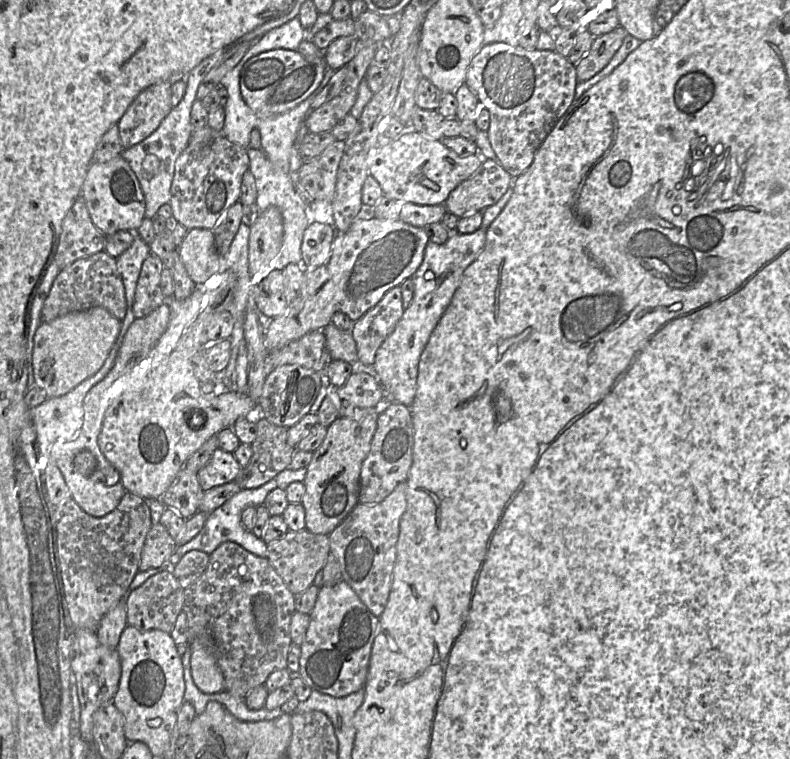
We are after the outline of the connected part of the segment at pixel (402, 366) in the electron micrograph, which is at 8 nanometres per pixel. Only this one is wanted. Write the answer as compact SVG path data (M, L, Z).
M511 185L502 197L483 210L480 226L472 233L451 231L444 244L428 241L424 258L411 276L414 283L414 296L405 309L394 331L378 348L372 372L376 375L390 401L410 407L417 391L418 365L421 354L436 326L447 311L454 293L459 287L465 269L474 260L486 241L486 232L490 223L499 215L513 193Z

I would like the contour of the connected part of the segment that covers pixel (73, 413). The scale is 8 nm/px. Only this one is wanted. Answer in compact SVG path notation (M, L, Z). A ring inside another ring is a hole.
M112 350L101 370L93 378L80 384L72 392L62 397L47 399L44 405L40 407L40 414L35 416L35 428L39 438L40 466L50 460L50 453L54 446L60 446L78 437L84 423L84 399L92 390L92 384L106 372L115 357L115 353Z

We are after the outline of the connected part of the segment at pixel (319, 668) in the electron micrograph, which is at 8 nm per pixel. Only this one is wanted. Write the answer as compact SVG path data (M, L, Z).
M344 580L332 586L323 585L319 588L317 601L309 617L309 627L305 639L300 645L299 675L312 689L335 697L347 696L364 688L379 618L370 612Z

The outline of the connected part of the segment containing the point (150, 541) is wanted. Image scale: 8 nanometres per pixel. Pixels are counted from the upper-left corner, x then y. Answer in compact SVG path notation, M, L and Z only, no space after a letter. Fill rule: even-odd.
M161 523L152 525L146 535L139 570L160 567L177 548L176 541Z

